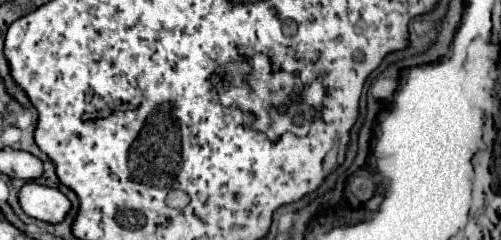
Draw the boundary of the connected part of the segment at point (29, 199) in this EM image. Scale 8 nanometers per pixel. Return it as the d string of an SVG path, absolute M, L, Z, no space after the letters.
M36 182L22 186L20 206L28 216L46 224L60 224L72 208L70 200L60 190L40 186Z

